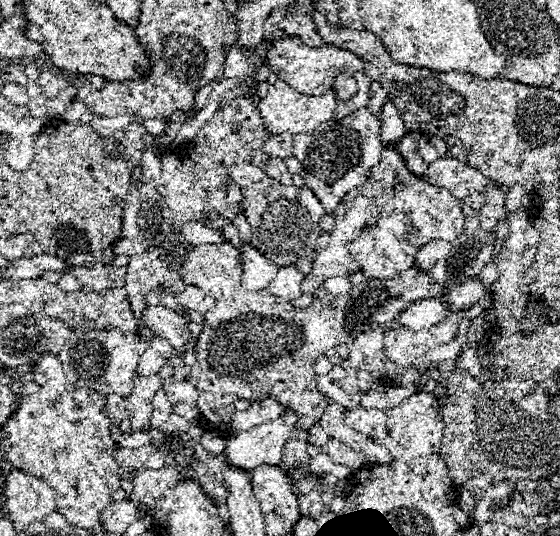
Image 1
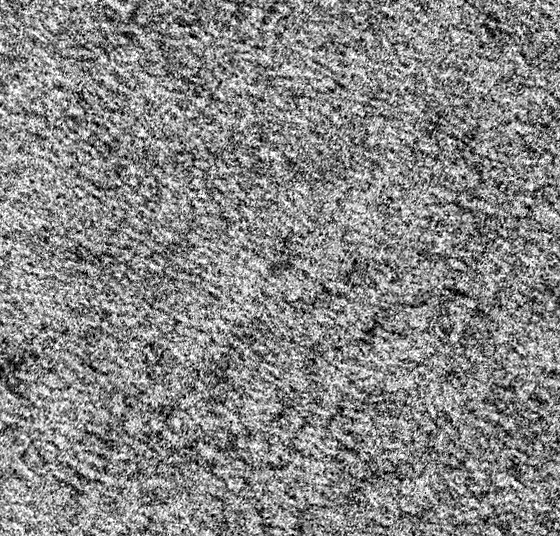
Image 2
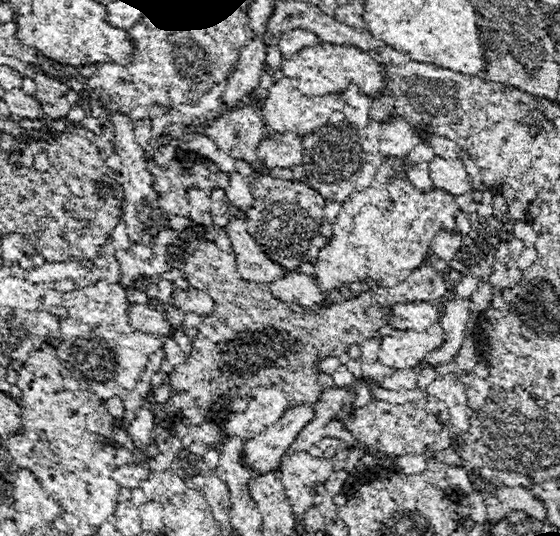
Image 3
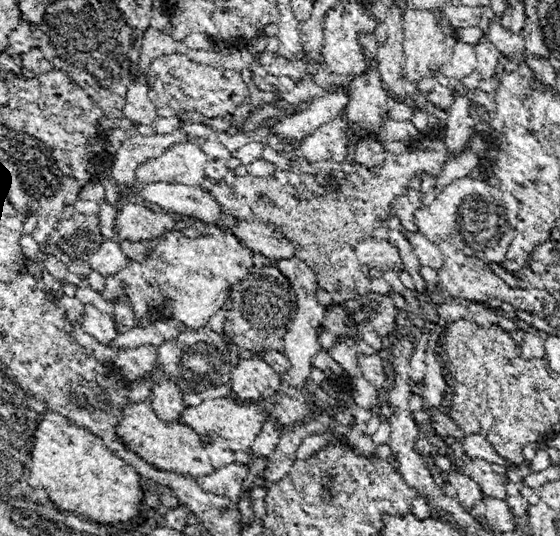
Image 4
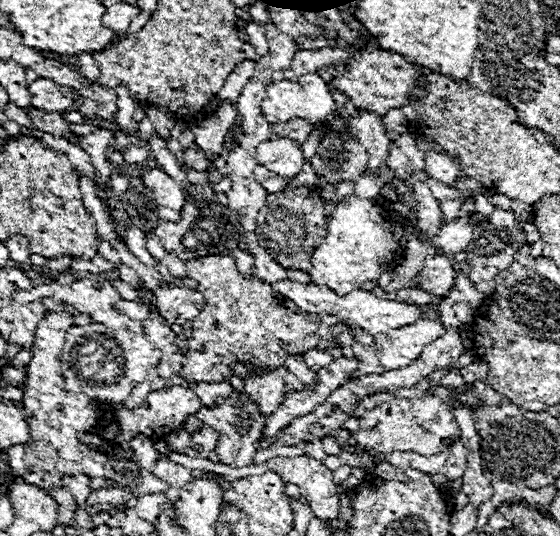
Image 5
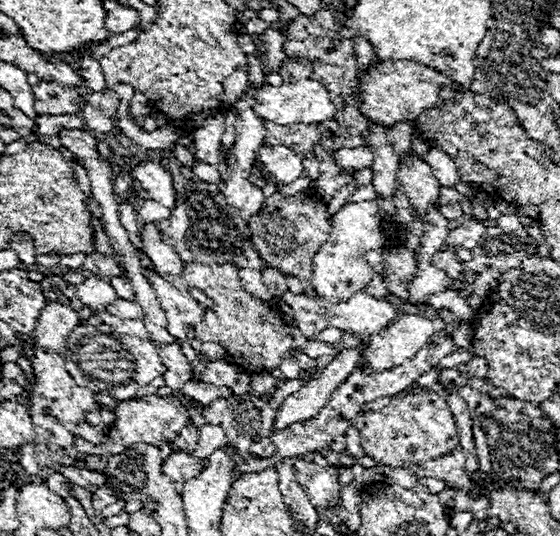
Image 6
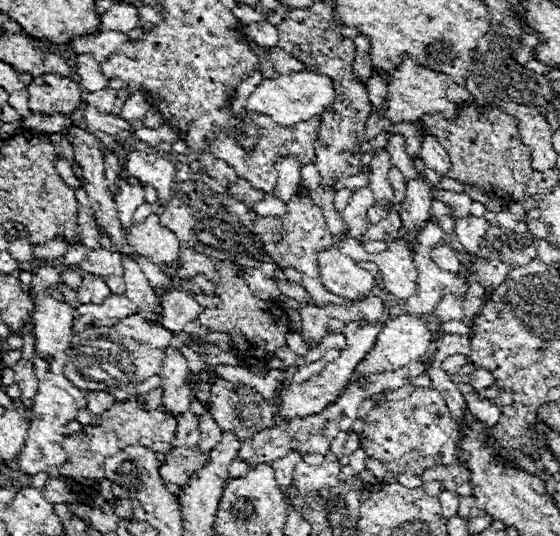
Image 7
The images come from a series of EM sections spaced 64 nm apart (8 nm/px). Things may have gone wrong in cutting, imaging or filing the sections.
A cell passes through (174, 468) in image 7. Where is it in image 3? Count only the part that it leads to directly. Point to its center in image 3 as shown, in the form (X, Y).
(159, 488)

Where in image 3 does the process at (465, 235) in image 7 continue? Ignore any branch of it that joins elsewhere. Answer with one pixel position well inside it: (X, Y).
(446, 247)

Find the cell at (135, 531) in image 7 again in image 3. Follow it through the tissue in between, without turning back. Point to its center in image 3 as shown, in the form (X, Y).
(128, 517)

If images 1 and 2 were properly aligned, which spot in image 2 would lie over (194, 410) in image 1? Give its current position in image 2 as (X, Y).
(190, 405)

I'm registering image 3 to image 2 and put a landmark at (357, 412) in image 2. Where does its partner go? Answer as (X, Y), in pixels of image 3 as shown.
(360, 408)

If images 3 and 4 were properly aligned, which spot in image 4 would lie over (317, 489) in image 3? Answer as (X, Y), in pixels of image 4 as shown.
(292, 46)

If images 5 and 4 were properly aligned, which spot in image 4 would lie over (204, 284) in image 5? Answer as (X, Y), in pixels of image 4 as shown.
(358, 270)

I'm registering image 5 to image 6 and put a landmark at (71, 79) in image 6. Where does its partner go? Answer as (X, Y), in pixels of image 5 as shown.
(68, 76)

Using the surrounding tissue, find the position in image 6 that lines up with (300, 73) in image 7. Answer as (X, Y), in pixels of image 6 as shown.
(300, 79)

